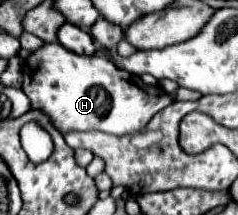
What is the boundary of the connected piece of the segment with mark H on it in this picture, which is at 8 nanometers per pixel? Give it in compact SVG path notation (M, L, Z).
M47 43L39 51L35 51L31 57L27 57L23 73L25 73L25 79L29 79L29 83L23 83L23 91L29 97L31 107L43 109L47 115L51 115L55 127L61 133L93 131L93 129L113 133L113 135L135 133L135 131L143 129L157 111L165 109L173 101L171 95L165 93L161 87L147 85L147 91L145 91L145 83L139 77L129 75L127 71L115 67L111 61L107 61L103 57L87 57L87 55L71 53L61 43Z

